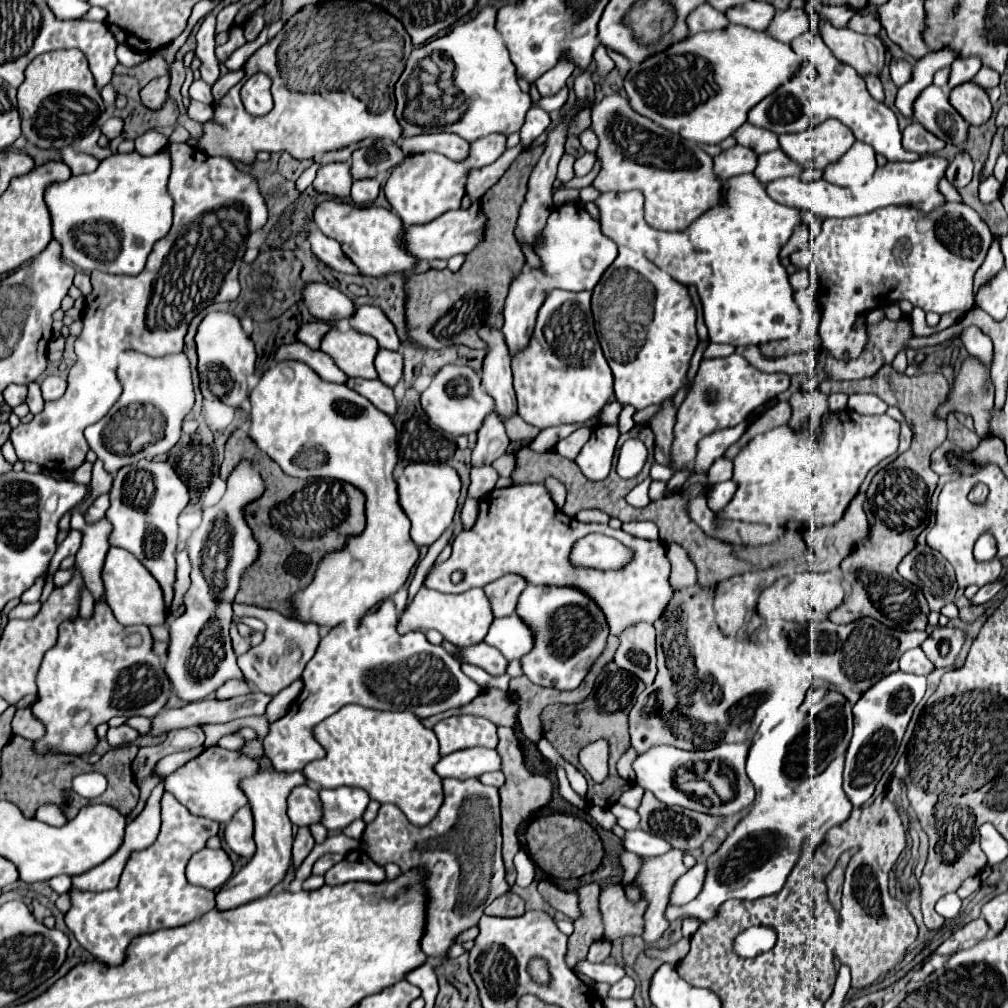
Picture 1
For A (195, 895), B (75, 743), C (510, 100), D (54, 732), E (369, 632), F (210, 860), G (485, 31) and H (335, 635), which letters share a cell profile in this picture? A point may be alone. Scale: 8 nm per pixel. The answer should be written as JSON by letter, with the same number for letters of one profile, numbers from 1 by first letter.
{"A":1,"B":2,"C":3,"D":2,"E":4,"F":5,"G":3,"H":4}

